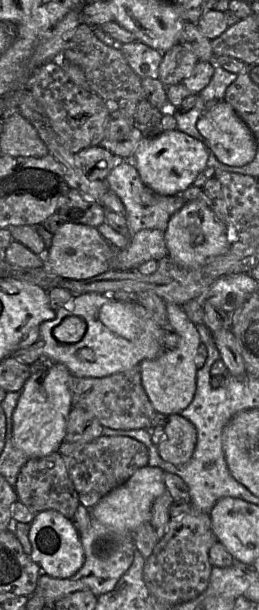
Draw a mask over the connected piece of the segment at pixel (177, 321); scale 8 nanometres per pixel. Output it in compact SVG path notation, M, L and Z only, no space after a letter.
M166 303L168 321L170 327L179 337L179 343L173 350L165 350L158 357L152 360L143 360L139 365L141 370L141 380L143 388L157 413L170 416L174 414L180 414L185 408L187 408L192 402L196 391L196 375L197 367L195 364L195 356L197 349L201 344L199 333L182 306Z

